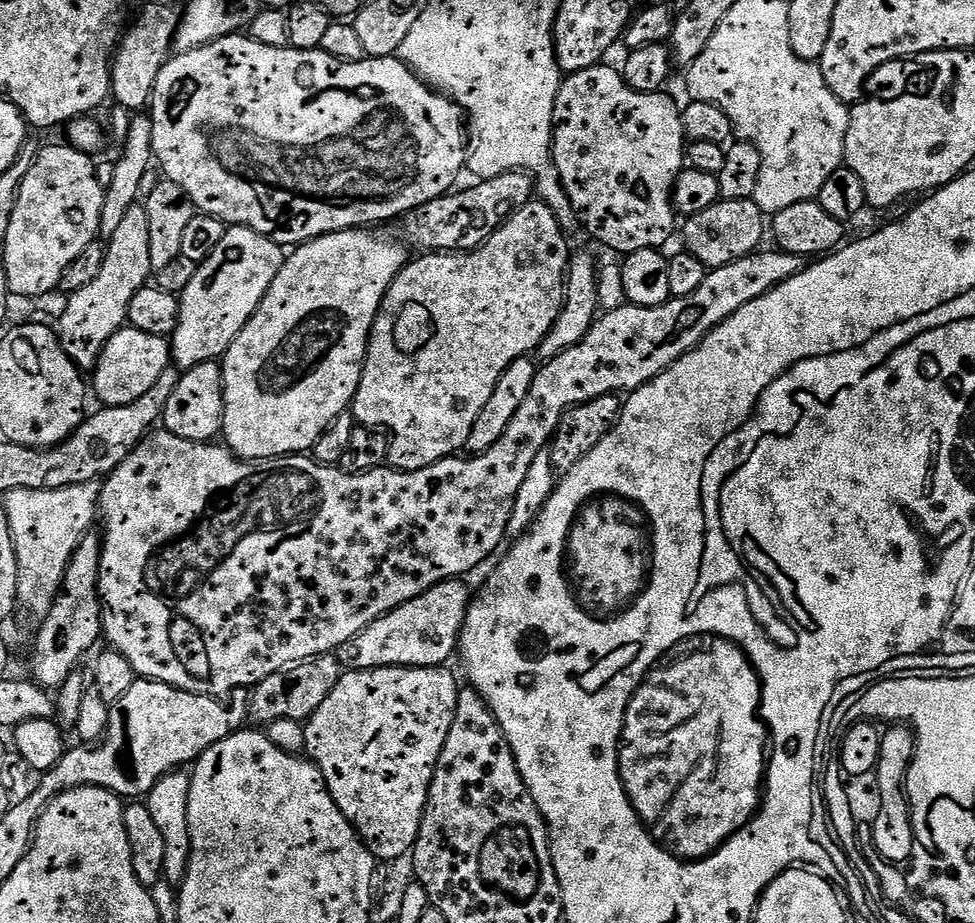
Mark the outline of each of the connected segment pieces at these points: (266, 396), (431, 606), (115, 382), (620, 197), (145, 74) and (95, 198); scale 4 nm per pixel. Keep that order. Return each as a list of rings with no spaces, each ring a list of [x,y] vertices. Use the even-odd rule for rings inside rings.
[[[367,227],[347,228],[345,232],[328,232],[324,236],[308,240],[304,244],[293,247],[287,253],[284,265],[278,270],[278,278],[270,282],[270,290],[266,290],[258,310],[248,319],[238,338],[234,338],[234,342],[222,357],[224,373],[222,440],[232,455],[239,460],[275,460],[278,456],[307,453],[315,449],[318,438],[332,425],[334,418],[351,409],[352,399],[356,397],[356,391],[364,373],[364,355],[368,352],[368,336],[372,332],[372,323],[376,321],[380,303],[383,302],[388,287],[394,283],[397,274],[410,260],[409,249],[399,239],[397,240],[387,240],[386,237],[379,236],[376,230],[369,230]]]
[[[460,578],[444,580],[418,598],[370,622],[366,630],[358,630],[350,642],[342,642],[342,646],[335,650],[341,669],[361,672],[375,668],[438,668],[447,665],[447,660],[457,655],[460,631],[466,622],[468,605],[474,599],[464,583]]]
[[[125,326],[113,334],[110,342],[106,342],[91,373],[93,376],[92,380],[90,376],[90,388],[94,396],[101,400],[99,402],[101,405],[110,408],[126,406],[142,398],[142,394],[146,394],[146,390],[150,390],[150,386],[154,386],[154,382],[162,378],[162,374],[169,366],[170,344],[165,337],[142,334],[142,330]]]
[[[601,62],[595,68],[571,73],[561,83],[552,115],[552,161],[574,206],[577,221],[598,243],[619,254],[647,248],[660,250],[678,228],[672,191],[686,167],[682,108],[664,96],[663,91],[640,93],[632,89],[619,67],[607,68],[606,65]]]
[[[148,4],[144,8],[144,13],[133,24],[131,21],[112,61],[111,95],[114,100],[116,96],[115,103],[119,107],[129,110],[144,110],[149,107],[158,74],[170,58],[170,49],[176,38],[176,28],[180,25],[180,17],[179,11],[175,12],[164,4]]]
[[[67,143],[41,147],[36,153],[34,166],[20,187],[18,202],[10,218],[10,230],[6,230],[6,246],[2,250],[2,259],[6,262],[8,291],[16,296],[44,296],[47,292],[56,292],[60,286],[62,274],[97,239],[100,231],[100,215],[104,201],[104,189],[98,186],[96,164],[93,157]]]

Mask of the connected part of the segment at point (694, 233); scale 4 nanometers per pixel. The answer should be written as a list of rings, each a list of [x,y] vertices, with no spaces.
[[[722,200],[714,202],[714,206],[710,206],[707,210],[701,210],[700,213],[687,217],[682,224],[682,232],[684,228],[684,244],[683,247],[694,258],[698,258],[698,262],[705,264],[708,269],[721,268],[730,262],[738,262],[742,258],[752,255],[761,247],[760,244],[764,240],[764,228],[766,232],[766,214],[756,205],[755,200]]]

